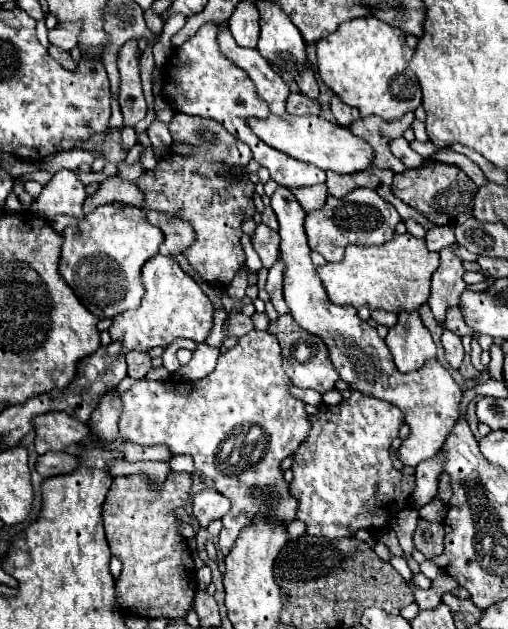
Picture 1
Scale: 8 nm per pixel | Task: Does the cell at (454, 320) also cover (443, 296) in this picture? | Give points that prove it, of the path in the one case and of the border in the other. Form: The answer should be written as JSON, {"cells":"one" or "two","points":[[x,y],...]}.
{"cells":"two","points":[[443,325],[446,321],[447,311],[452,306],[458,305]]}

